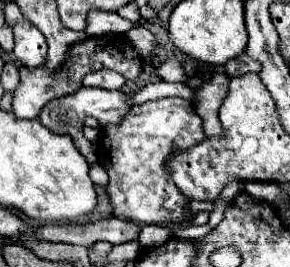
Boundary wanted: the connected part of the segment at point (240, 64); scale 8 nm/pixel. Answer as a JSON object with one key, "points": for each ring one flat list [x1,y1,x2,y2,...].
{"points":[[243,52,241,56,229,60,223,68,225,68,225,74,227,74,227,76,241,76,241,74,247,74,247,72,255,72,255,74,259,74,259,70,261,70,261,62,253,60,247,52]]}

